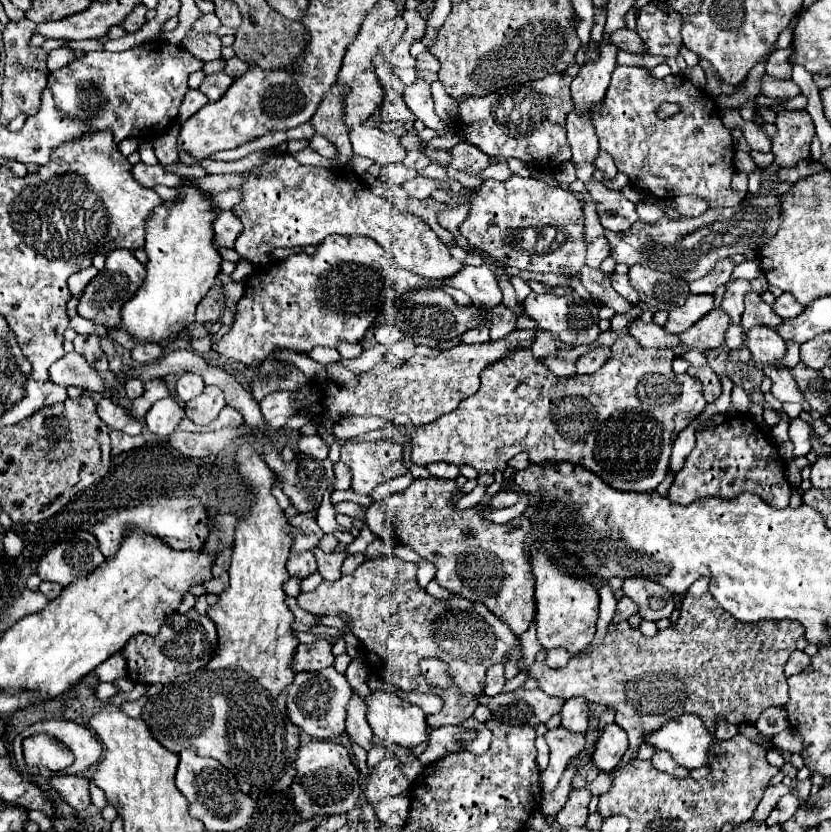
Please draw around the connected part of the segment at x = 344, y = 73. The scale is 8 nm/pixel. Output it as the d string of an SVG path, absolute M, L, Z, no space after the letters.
M374 8L374 10L366 16L366 20L364 20L364 24L362 24L362 28L360 28L360 34L356 36L354 44L348 48L348 52L346 52L346 56L344 56L342 70L340 70L338 80L336 80L336 82L344 88L344 124L346 124L348 132L350 132L354 126L358 126L358 124L368 122L368 120L372 118L372 114L376 112L376 108L380 106L380 102L384 100L384 92L382 92L380 80L378 80L378 76L374 74L372 56L376 56L376 54L382 50L382 46L386 44L388 36L390 36L390 40L396 40L396 44L398 44L398 40L402 38L402 32L404 32L404 30L406 30L404 18L396 16L394 20L388 22L388 20L382 20L382 16L378 14L378 10Z

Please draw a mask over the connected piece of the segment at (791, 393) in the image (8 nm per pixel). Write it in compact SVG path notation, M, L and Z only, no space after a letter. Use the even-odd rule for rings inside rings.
M772 366L763 368L763 373L772 380L771 393L781 403L803 403L804 394L800 392L789 369L778 370Z

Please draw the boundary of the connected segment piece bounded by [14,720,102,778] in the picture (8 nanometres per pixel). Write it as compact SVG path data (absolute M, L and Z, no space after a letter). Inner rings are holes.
M42 720L42 722L36 722L32 726L28 726L16 740L14 740L14 758L16 758L16 764L22 772L30 772L30 774L38 774L38 776L44 776L44 778L54 778L58 774L84 774L92 764L96 764L102 756L102 744L100 740L82 724L76 724L76 722L66 722L66 720ZM38 732L44 732L48 736L54 736L58 738L60 742L64 742L72 752L74 752L74 764L60 770L60 772L52 772L48 768L36 768L36 770L30 770L24 760L22 760L22 740L26 736L32 736L32 734L38 734Z

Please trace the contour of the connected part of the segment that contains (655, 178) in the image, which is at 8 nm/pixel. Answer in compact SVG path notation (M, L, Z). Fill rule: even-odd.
M616 66L606 102L602 110L592 114L592 124L600 138L600 148L614 158L616 168L624 172L640 192L662 200L698 194L708 200L710 208L738 206L742 202L744 194L730 188L734 174L730 130L722 124L714 98L696 88L686 76L670 74L658 80L646 68ZM662 102L678 104L680 112L660 120L656 108Z

